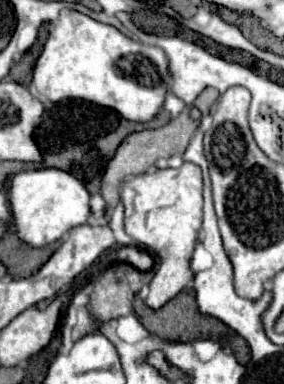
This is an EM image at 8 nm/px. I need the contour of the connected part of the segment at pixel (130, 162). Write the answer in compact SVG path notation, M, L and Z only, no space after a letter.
M204 89L198 99L186 107L184 113L180 113L176 119L172 119L168 125L160 127L160 129L144 129L144 131L138 131L138 133L132 133L128 135L116 149L116 155L108 161L106 169L104 169L104 175L102 175L102 181L100 181L100 193L106 201L106 219L112 217L112 211L118 203L118 193L120 193L120 185L122 181L128 177L128 175L138 175L138 173L146 173L158 159L166 159L166 157L172 157L172 155L182 155L184 149L188 147L188 141L194 133L194 129L198 127L198 121L190 117L190 109L198 109L202 115L208 113L208 109L212 107L212 103L218 99L218 91L216 89Z

